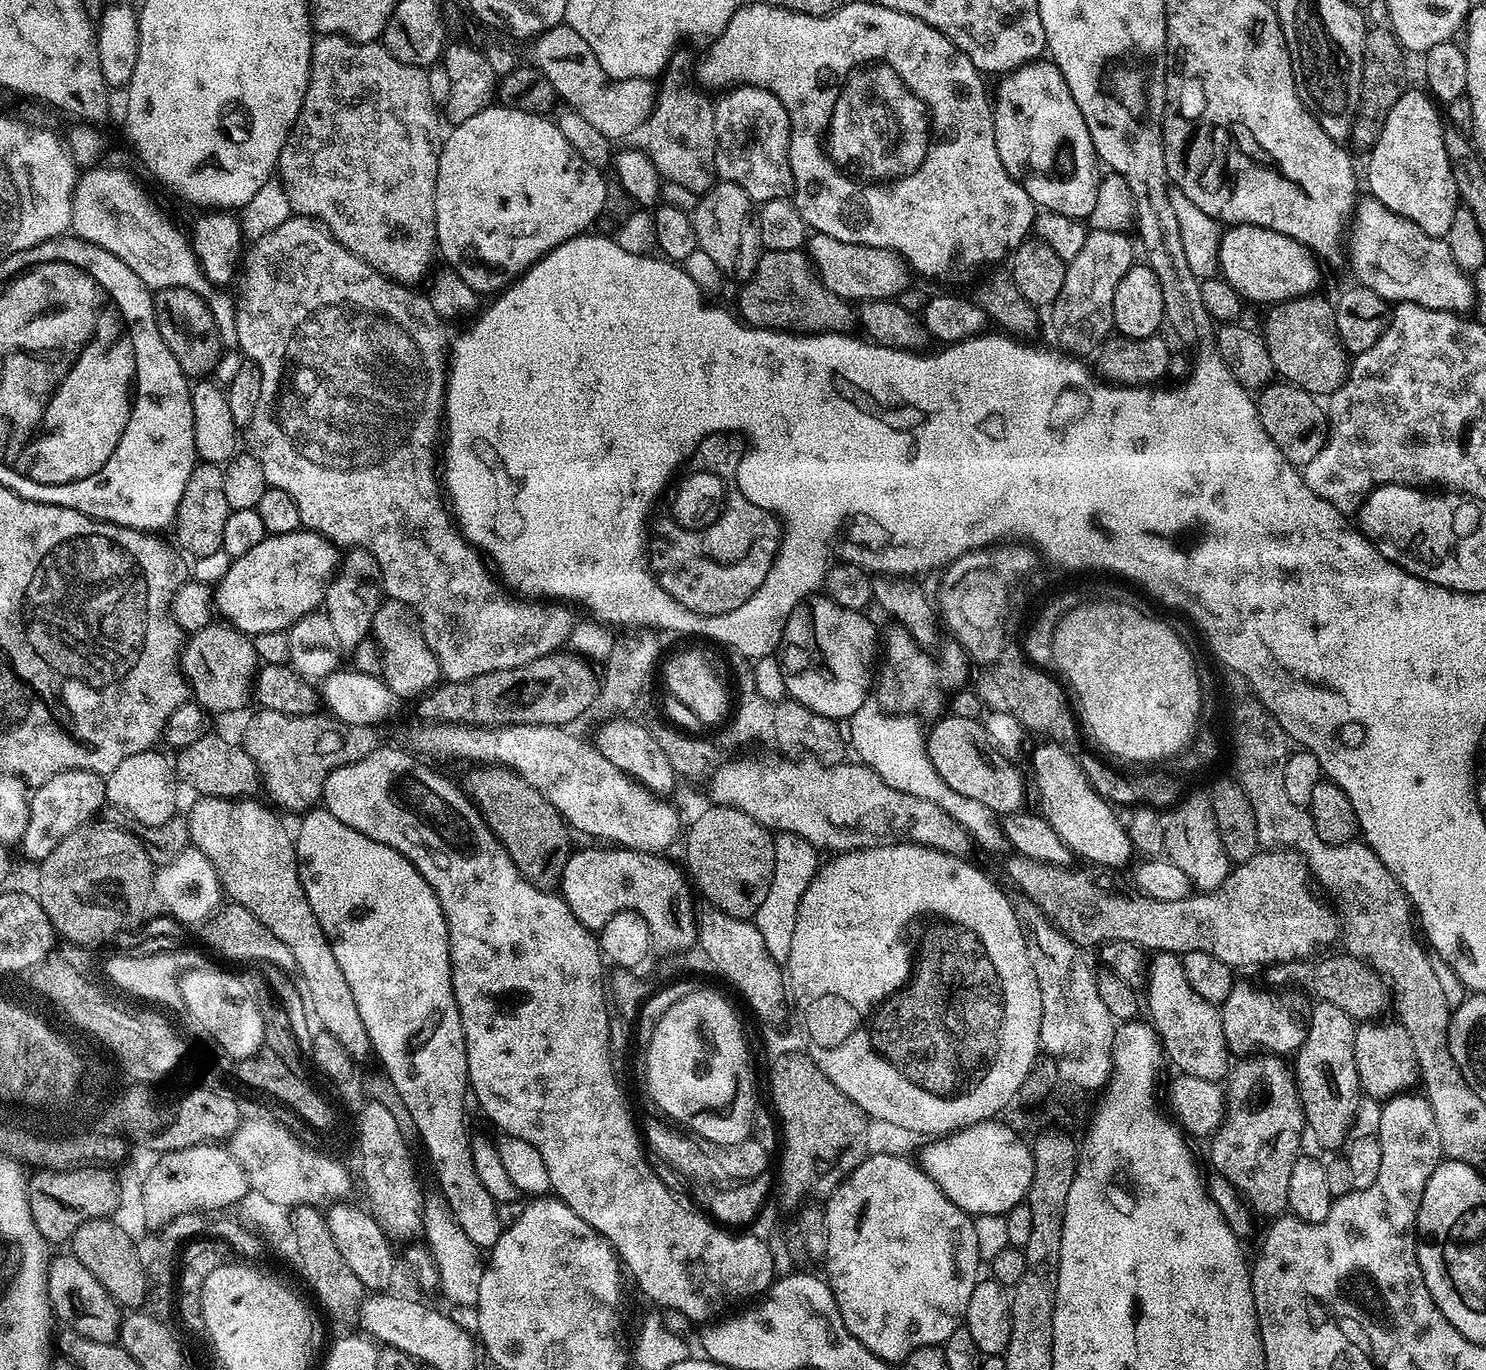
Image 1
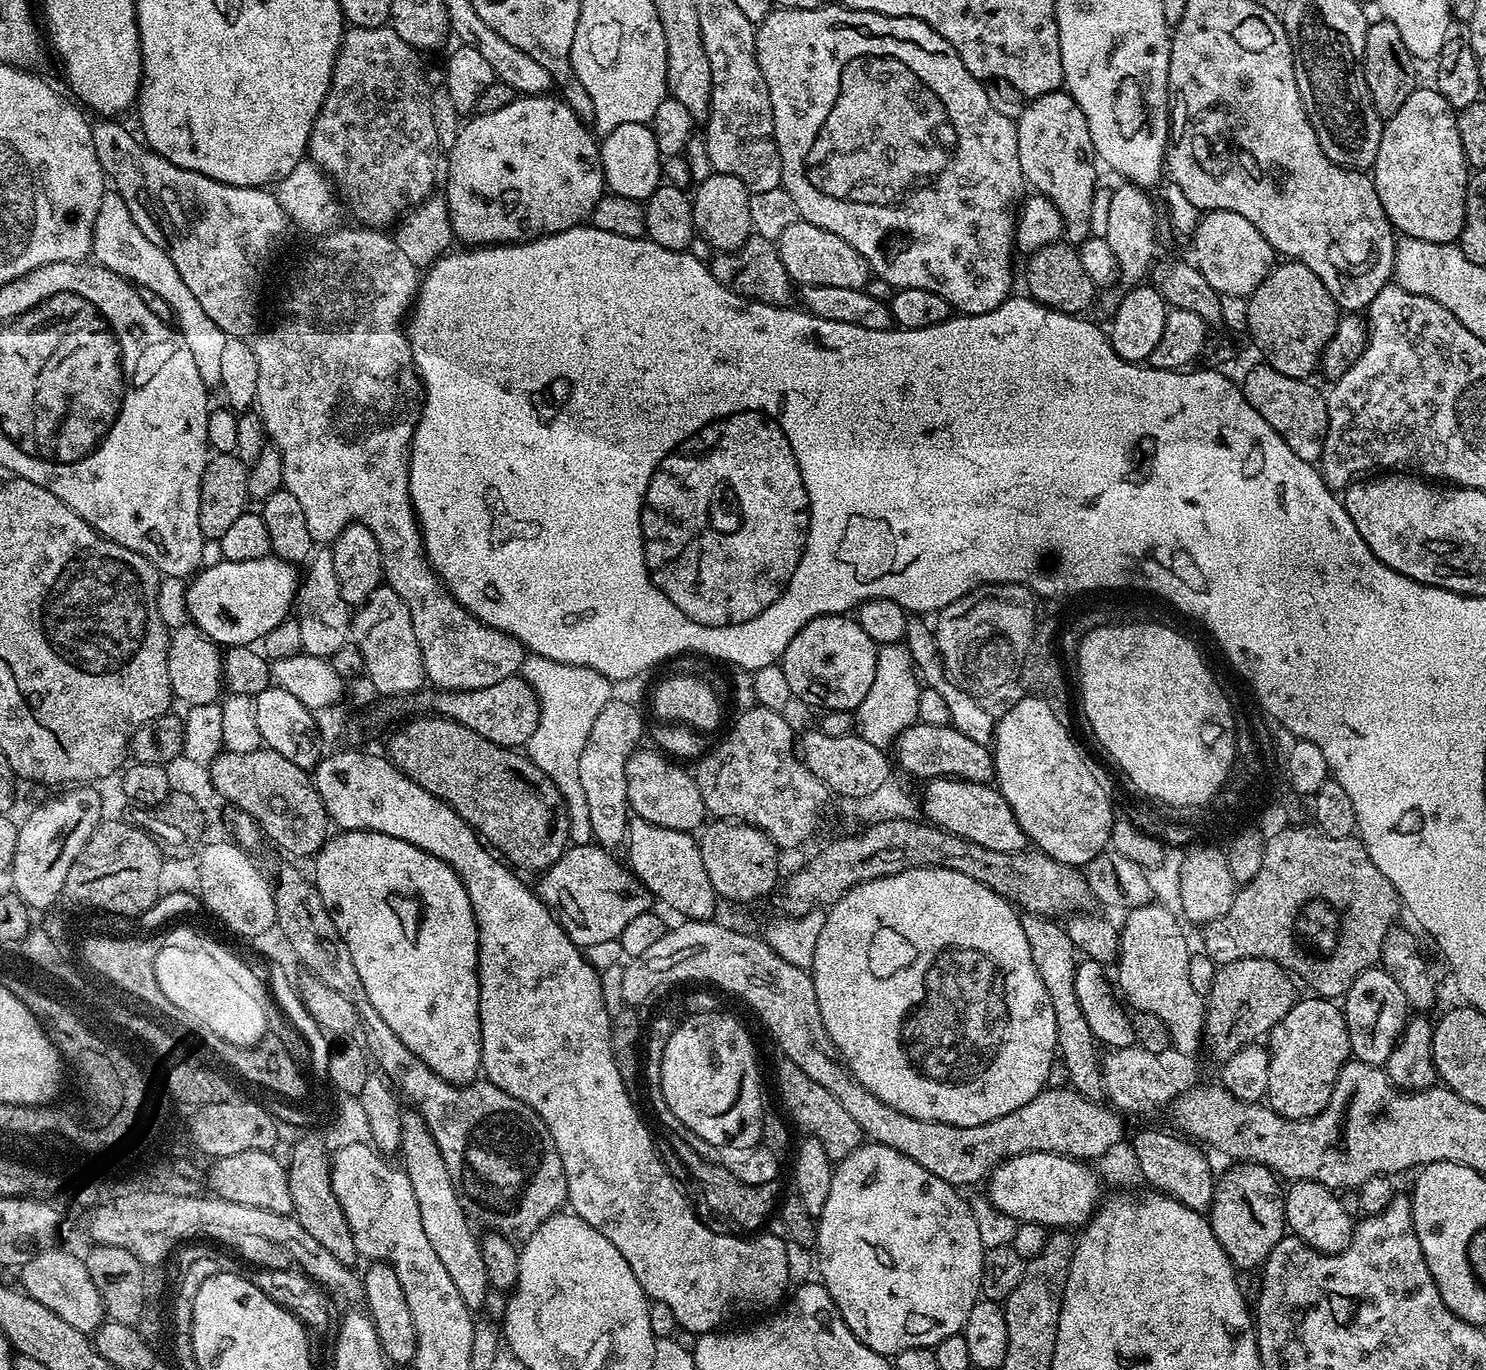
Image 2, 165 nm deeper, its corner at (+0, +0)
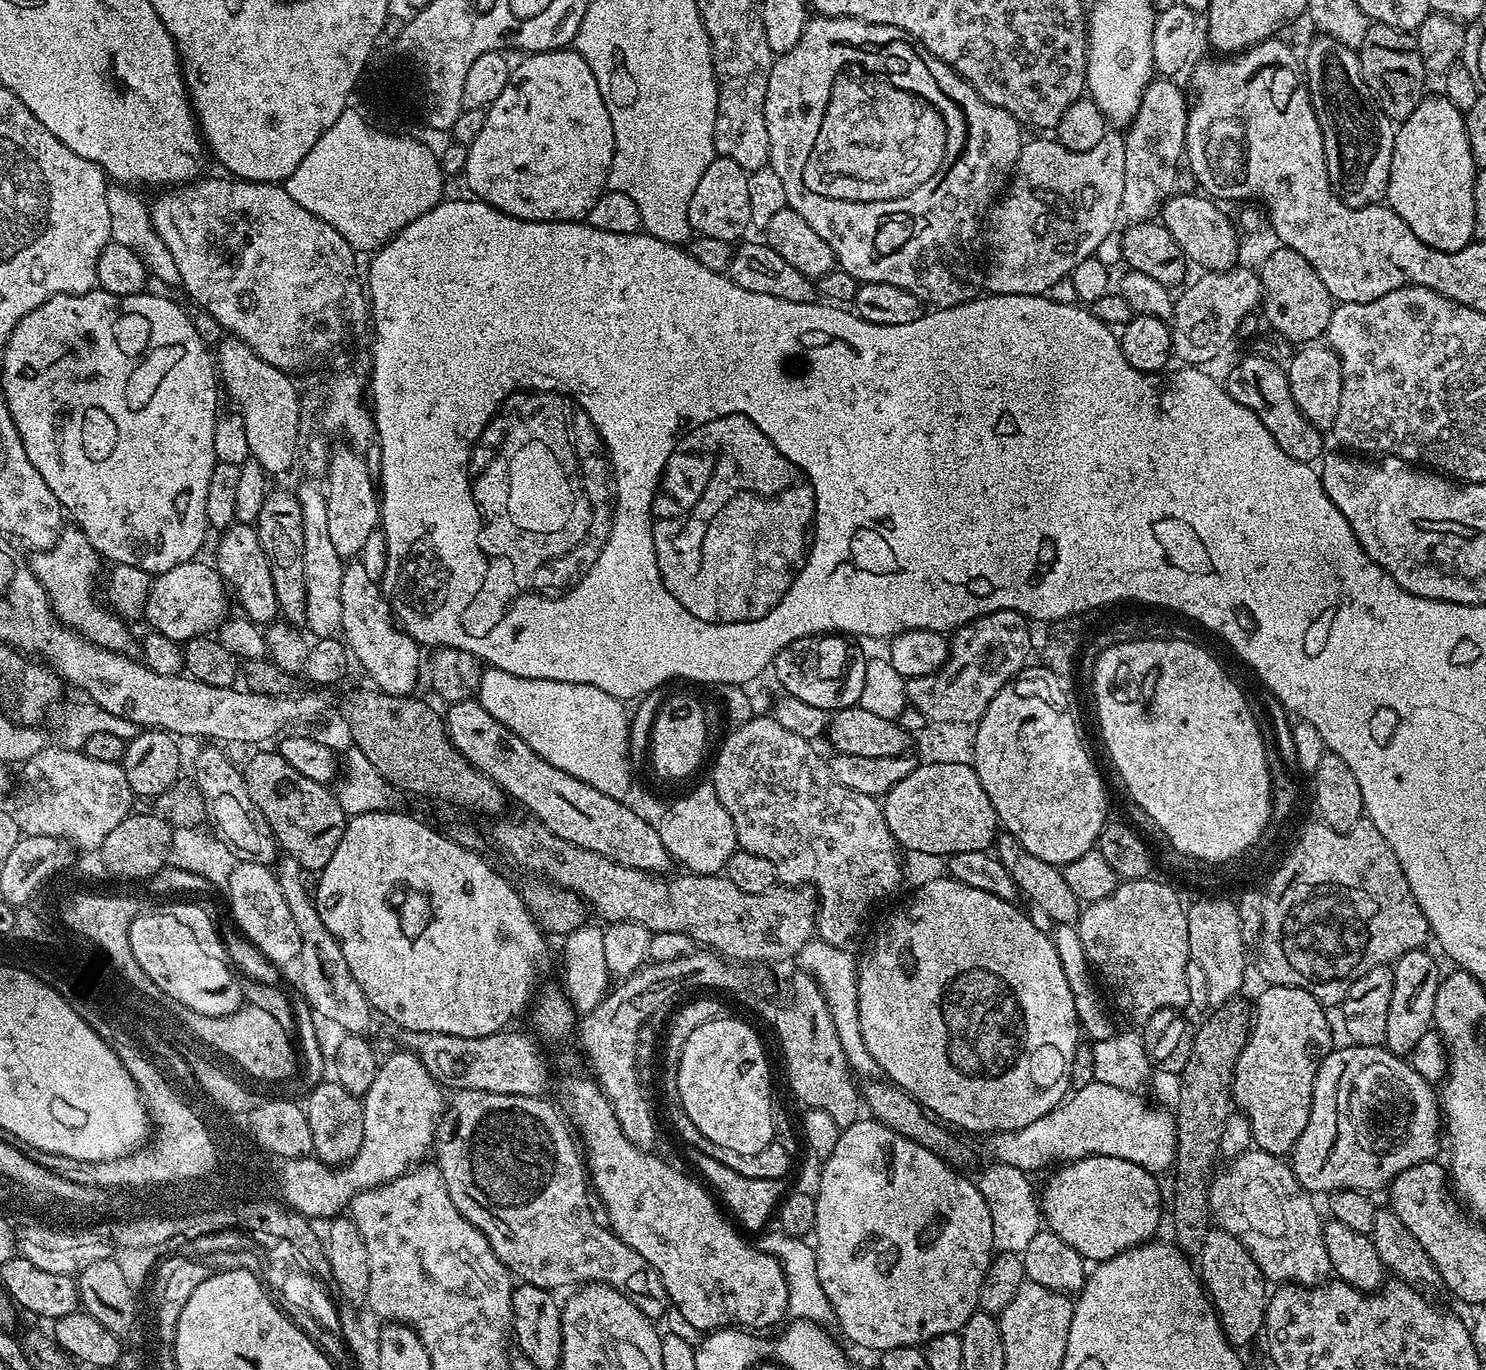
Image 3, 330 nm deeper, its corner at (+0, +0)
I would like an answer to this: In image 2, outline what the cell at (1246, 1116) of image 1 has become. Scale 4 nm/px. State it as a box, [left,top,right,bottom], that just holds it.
[1206,1162,1286,1273]

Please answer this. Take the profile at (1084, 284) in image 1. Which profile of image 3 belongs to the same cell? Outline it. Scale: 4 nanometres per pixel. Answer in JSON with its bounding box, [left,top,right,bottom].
[1120,78,1189,222]

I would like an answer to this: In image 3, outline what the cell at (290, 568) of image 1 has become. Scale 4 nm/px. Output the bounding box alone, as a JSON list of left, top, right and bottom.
[142,558,230,642]

